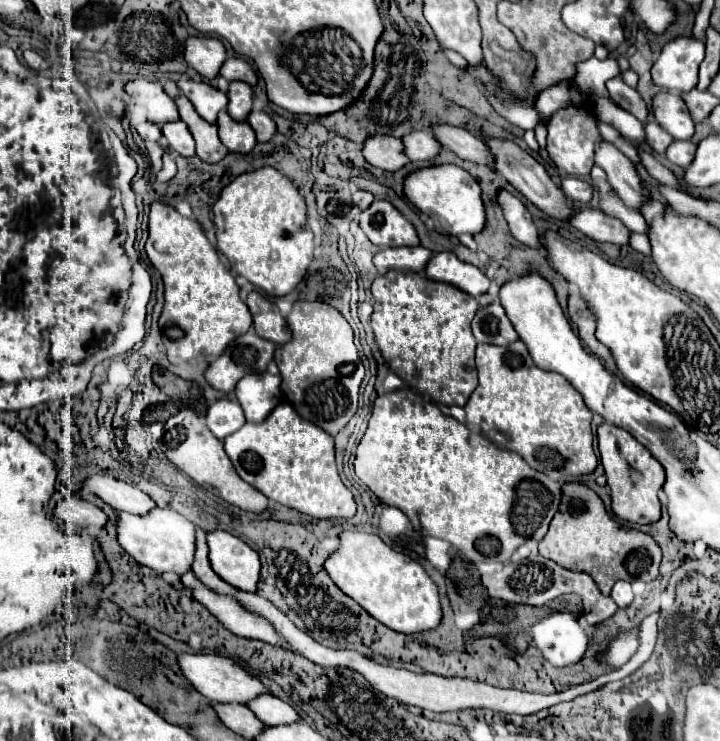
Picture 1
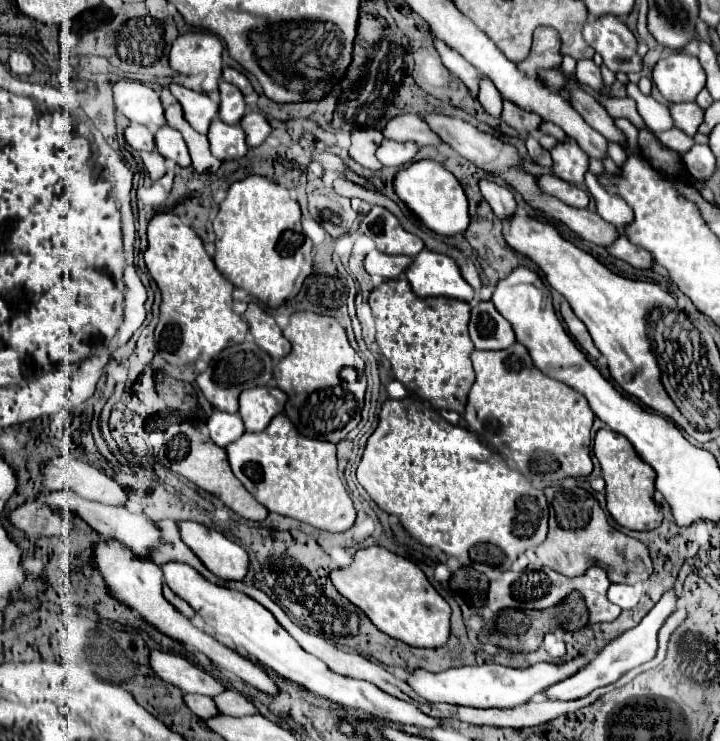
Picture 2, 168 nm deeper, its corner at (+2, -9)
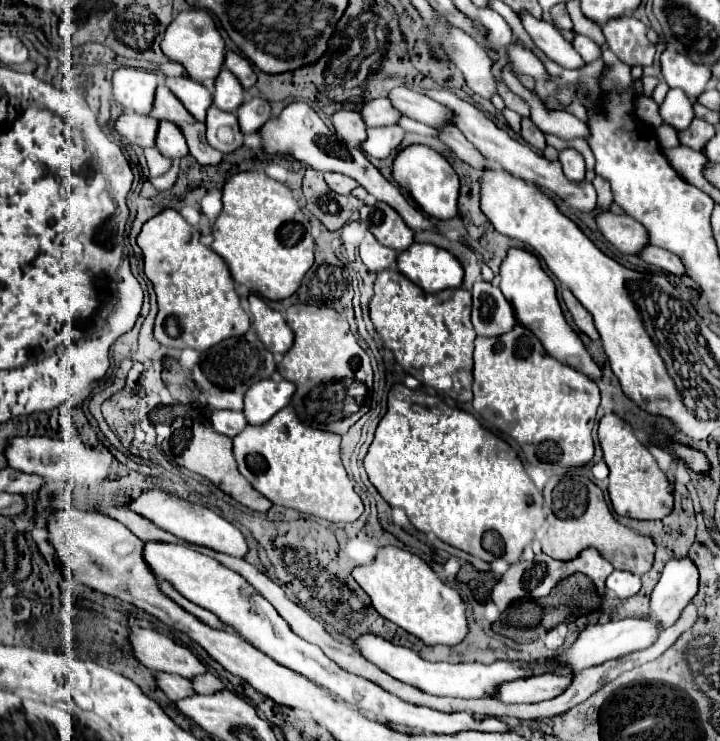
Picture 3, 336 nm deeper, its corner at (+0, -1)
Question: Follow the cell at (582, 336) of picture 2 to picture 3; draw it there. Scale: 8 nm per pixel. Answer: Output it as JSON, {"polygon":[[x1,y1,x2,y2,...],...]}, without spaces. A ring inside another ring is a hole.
{"polygon":[[564,290,564,292,562,292,562,298,564,298,564,302,566,302,566,308,568,308,570,314,572,314,574,324,576,324,586,336,590,336,592,340,598,340,600,336,598,336,598,330,596,330,596,326,594,326,594,322,592,322,590,312,574,298,574,294,572,294,570,290]]}

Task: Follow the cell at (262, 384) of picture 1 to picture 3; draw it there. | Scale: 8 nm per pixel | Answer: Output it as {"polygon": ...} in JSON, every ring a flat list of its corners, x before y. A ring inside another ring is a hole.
{"polygon":[[260,380,246,392,244,416,248,424,266,424,278,410,286,408,292,400,296,386,288,380]]}

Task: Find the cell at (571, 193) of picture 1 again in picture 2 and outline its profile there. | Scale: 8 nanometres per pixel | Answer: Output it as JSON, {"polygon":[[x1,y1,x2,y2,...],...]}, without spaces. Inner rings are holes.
{"polygon":[[540,176,538,184,542,184,544,192,548,192,550,196,554,196,574,208,588,208,588,204,590,204,590,196,584,188,568,184,556,176]]}

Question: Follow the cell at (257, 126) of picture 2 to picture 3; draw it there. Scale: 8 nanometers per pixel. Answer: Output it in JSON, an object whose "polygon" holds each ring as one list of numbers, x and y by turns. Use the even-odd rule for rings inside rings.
{"polygon":[[250,98,238,108,238,120,244,134,254,134,266,120,270,120,270,104,264,98]]}

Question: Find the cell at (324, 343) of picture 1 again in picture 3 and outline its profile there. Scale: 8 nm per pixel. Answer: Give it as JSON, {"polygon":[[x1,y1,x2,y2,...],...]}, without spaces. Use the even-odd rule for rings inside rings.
{"polygon":[[292,304,286,322,294,332,294,344,278,364,278,372,296,384,292,408,312,428,346,434,370,410,374,372,368,354,356,342,346,318,328,306]]}

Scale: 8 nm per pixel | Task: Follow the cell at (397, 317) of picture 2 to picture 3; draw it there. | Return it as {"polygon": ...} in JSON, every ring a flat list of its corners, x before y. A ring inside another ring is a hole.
{"polygon":[[384,270,378,274,376,284,374,284,374,296,370,300,370,320,374,322,376,332,384,340,384,346,392,350,396,362,410,376,454,398,456,402,472,400,473,351,476,332,470,322,470,310,472,310,472,296,468,290,452,288,452,290,442,290,436,294,426,294,422,288,418,288,398,270]]}

